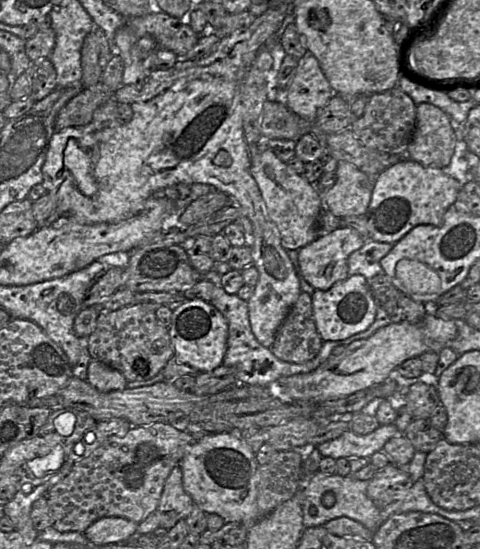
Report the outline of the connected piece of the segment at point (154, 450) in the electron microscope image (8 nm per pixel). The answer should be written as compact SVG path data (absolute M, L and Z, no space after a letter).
M166 423L132 426L123 436L107 438L88 457L75 463L70 473L48 491L46 497L53 520L52 527L59 532L83 533L102 517L121 517L137 524L144 521L156 512L166 479L195 442L183 429Z

